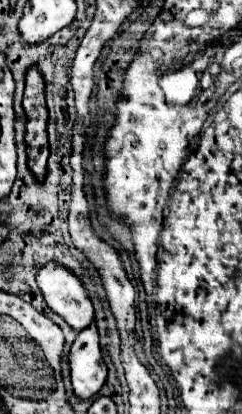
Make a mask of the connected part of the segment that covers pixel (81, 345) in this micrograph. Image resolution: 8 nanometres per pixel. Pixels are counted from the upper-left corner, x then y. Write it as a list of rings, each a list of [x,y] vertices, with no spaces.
[[[92,322],[90,328],[84,328],[76,336],[68,362],[70,362],[72,386],[78,398],[90,398],[102,388],[108,368],[102,358],[100,334],[96,322]]]

